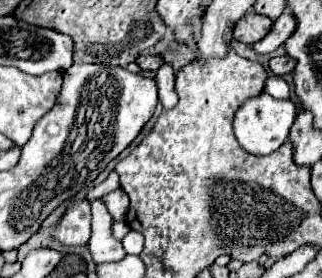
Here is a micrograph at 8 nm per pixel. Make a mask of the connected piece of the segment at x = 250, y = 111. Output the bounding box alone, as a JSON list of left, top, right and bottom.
[233,91,297,155]

